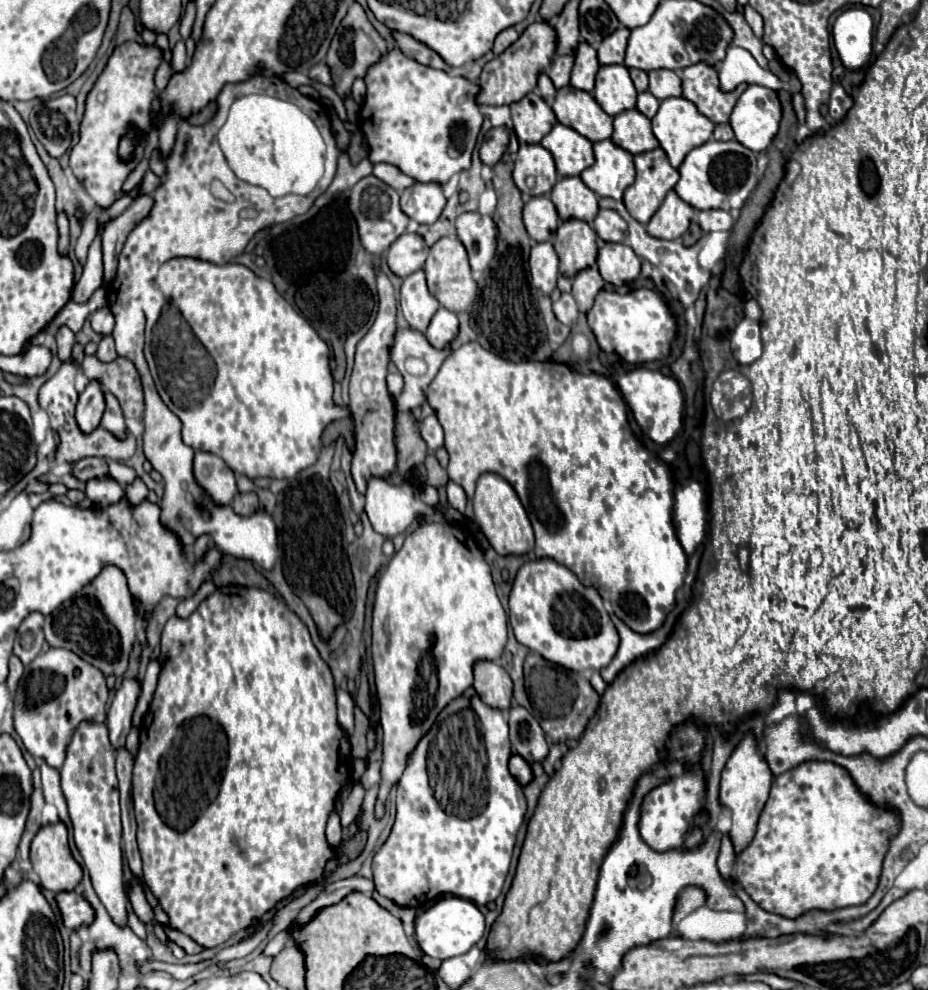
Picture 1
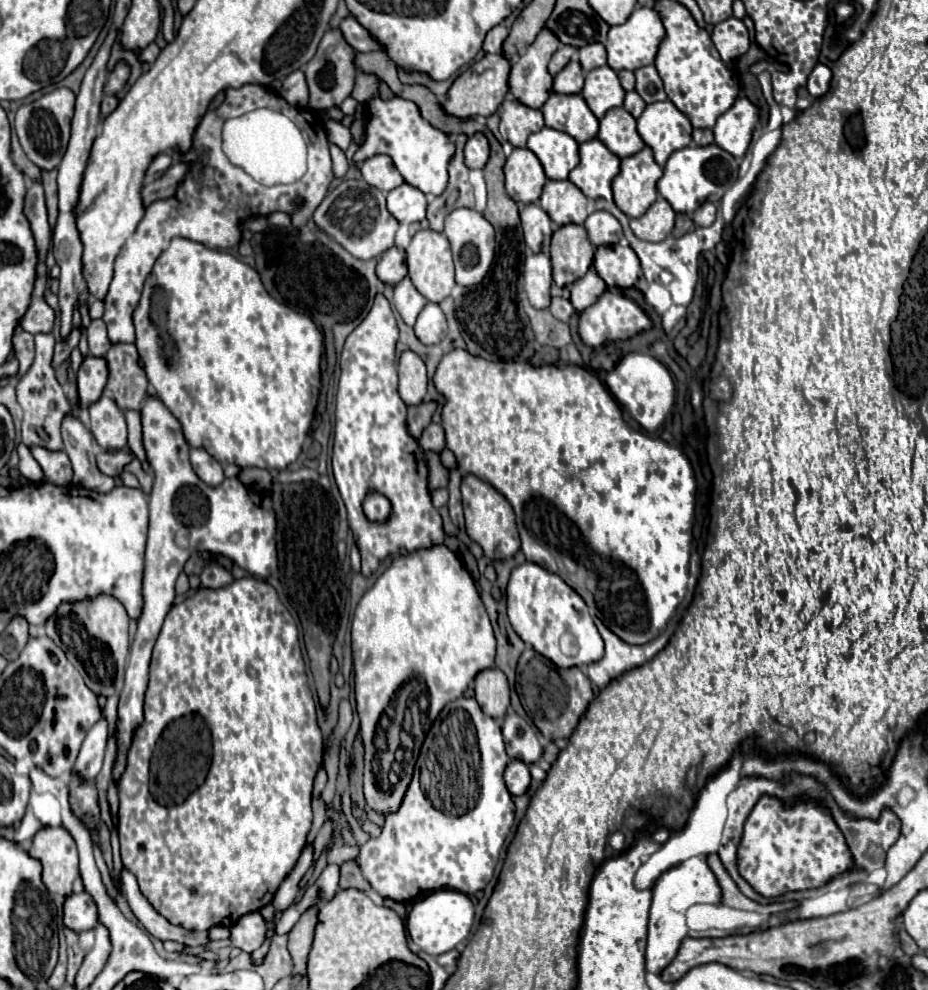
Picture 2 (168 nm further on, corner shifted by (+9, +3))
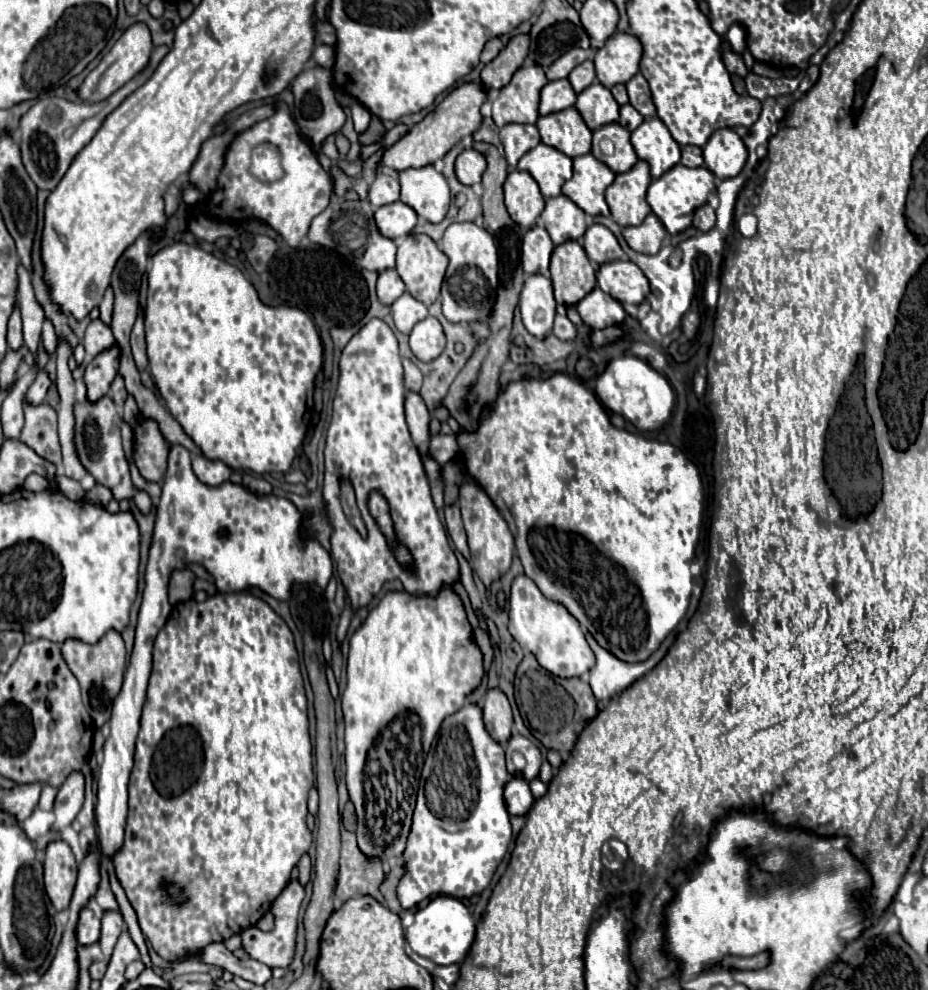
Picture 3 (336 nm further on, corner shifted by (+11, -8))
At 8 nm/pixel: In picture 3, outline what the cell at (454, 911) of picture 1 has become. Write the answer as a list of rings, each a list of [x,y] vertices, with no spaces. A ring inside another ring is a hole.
[[[437,896],[425,908],[415,912],[415,922],[407,928],[405,938],[413,952],[435,964],[461,964],[475,938],[475,922],[461,900],[453,896]]]

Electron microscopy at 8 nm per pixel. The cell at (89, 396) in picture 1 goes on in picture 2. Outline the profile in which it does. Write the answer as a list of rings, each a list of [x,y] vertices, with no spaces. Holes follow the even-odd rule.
[[[85,357],[79,371],[77,371],[77,389],[79,389],[79,401],[83,407],[95,403],[105,389],[107,383],[107,361],[103,357]]]

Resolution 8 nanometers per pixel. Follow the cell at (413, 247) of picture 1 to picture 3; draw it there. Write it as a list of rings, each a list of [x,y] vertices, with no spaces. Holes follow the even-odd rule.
[[[383,270],[377,280],[377,296],[383,304],[393,304],[405,292],[405,284],[399,278],[397,270]]]

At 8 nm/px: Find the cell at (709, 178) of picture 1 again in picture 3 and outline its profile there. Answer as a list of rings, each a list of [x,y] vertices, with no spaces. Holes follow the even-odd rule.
[[[683,164],[673,166],[671,170],[667,170],[661,178],[655,178],[647,190],[647,202],[653,210],[653,214],[663,222],[663,226],[667,228],[669,234],[679,234],[685,228],[691,226],[693,220],[693,212],[701,206],[707,204],[709,194],[715,192],[715,174],[705,168],[687,168]]]

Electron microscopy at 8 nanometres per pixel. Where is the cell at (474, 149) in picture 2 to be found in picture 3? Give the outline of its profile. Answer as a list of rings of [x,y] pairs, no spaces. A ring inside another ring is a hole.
[[[463,150],[455,160],[455,174],[465,184],[471,186],[475,182],[481,182],[481,176],[485,172],[485,156],[477,150]]]

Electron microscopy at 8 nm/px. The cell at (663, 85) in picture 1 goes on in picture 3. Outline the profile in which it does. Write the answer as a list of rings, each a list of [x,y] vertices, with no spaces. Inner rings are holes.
[[[635,74],[629,82],[627,82],[627,92],[629,92],[629,102],[631,106],[641,112],[643,116],[657,116],[655,104],[653,104],[653,96],[649,90],[647,80],[641,74]]]

